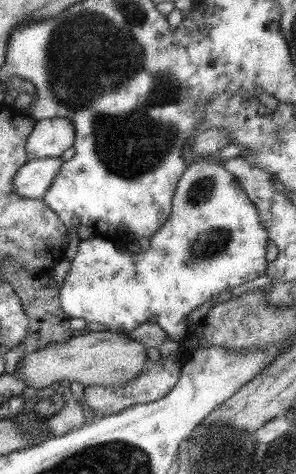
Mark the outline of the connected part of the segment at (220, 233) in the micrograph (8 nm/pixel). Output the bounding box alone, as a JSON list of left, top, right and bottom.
[58,157,267,341]

